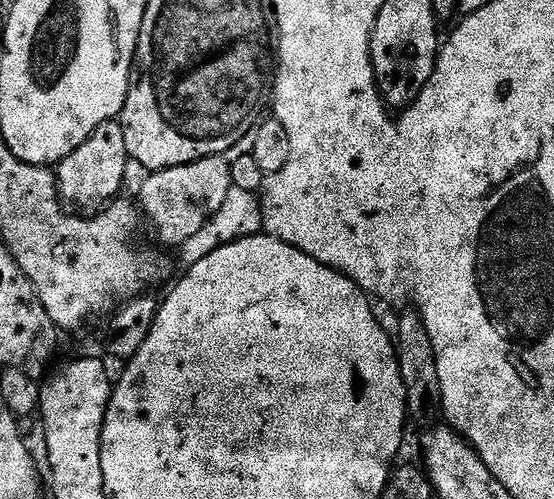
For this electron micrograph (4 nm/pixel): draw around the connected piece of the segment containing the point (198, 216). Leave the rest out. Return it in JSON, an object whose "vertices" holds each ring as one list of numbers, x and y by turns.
{"vertices":[[213,156,197,160,184,166,169,168,163,172,151,172,142,184,142,200,140,199,140,212,143,217,150,219,150,224,162,235,162,240,166,244,181,246,188,242,193,235,196,235,207,222,213,218,224,204,232,187,230,182,231,161,226,156]]}

